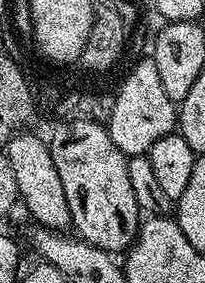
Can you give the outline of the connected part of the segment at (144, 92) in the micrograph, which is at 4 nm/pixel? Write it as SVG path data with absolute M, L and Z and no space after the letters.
M150 57L143 60L123 79L123 84L114 92L116 104L112 117L105 124L107 132L113 137L113 145L121 149L124 155L146 155L152 145L161 141L161 137L172 134L177 127L177 105L161 86L161 76L157 74L157 65Z

